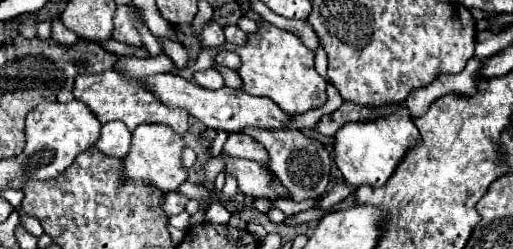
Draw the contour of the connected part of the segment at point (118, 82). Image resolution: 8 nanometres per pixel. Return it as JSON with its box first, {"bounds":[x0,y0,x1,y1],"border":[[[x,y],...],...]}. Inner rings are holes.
{"bounds":[75,70,189,134],"border":[[[107,70],[103,74],[81,74],[75,78],[75,100],[81,100],[89,106],[89,110],[97,116],[97,120],[101,124],[111,122],[111,120],[121,120],[131,132],[139,126],[139,124],[165,124],[169,128],[173,128],[173,132],[177,134],[185,134],[189,124],[189,114],[187,110],[169,110],[163,102],[159,102],[149,90],[143,88],[141,82],[137,80],[127,80],[123,76],[119,76],[113,70]]]}

